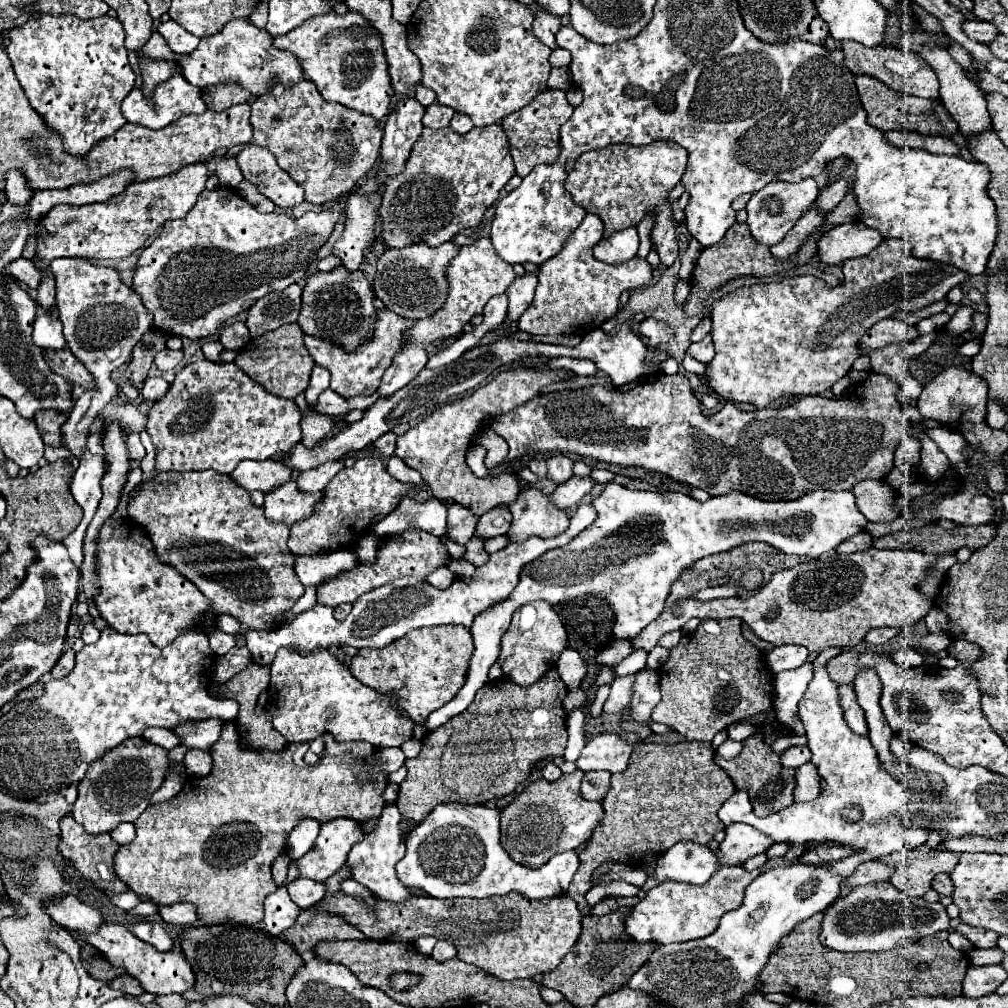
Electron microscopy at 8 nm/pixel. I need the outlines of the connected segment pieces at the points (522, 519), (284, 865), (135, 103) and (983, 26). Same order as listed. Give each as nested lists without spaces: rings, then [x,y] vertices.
[[[530,489],[524,491],[512,505],[512,527],[508,531],[510,541],[524,541],[532,535],[536,537],[556,537],[568,529],[568,511],[558,509],[550,503],[548,495]]]
[[[286,853],[278,855],[278,859],[274,859],[272,863],[272,879],[276,885],[286,883],[286,873],[288,873],[288,865],[290,865],[290,857]]]
[[[180,71],[172,73],[169,80],[158,83],[152,97],[146,97],[140,87],[134,87],[130,91],[130,95],[126,95],[126,99],[122,101],[122,115],[130,123],[138,123],[138,125],[148,127],[148,129],[162,129],[186,113],[203,113],[206,110],[207,106],[202,99],[201,89],[190,85]]]
[[[966,19],[962,23],[962,29],[966,31],[966,35],[970,39],[976,39],[980,43],[990,43],[996,35],[998,35],[998,29],[986,21],[976,21],[976,19]]]

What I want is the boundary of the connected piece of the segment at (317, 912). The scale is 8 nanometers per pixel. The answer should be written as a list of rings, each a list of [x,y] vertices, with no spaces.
[[[304,909],[296,925],[284,931],[284,939],[298,951],[306,953],[312,951],[318,941],[328,939],[366,939],[362,931],[354,925],[348,925],[340,915],[328,913],[322,909]]]

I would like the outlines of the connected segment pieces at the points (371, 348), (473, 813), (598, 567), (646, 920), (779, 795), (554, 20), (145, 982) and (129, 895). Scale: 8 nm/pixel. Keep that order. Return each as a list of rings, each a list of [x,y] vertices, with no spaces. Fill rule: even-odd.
[[[382,307],[378,311],[378,319],[376,319],[376,331],[374,337],[370,341],[364,341],[362,347],[356,349],[356,353],[346,353],[342,351],[338,345],[326,343],[324,339],[316,339],[316,337],[304,337],[304,343],[310,351],[310,357],[314,359],[316,365],[322,365],[330,371],[332,381],[330,381],[330,389],[336,391],[338,395],[350,399],[350,397],[358,397],[358,395],[372,395],[378,385],[380,379],[384,375],[384,371],[390,367],[390,361],[394,357],[394,353],[400,349],[402,343],[402,331],[408,329],[414,321],[410,319],[402,319],[400,315],[394,315],[390,309]]]
[[[440,803],[434,811],[406,837],[406,855],[396,865],[398,881],[408,889],[422,889],[430,897],[454,899],[454,897],[494,897],[516,891],[528,899],[544,899],[564,895],[578,869],[578,853],[566,851],[554,855],[546,865],[538,869],[514,863],[500,845],[500,809],[488,809],[486,805],[462,805]]]
[[[606,483],[602,495],[598,499],[594,499],[592,505],[594,505],[598,517],[586,531],[582,531],[582,535],[572,539],[568,545],[564,545],[560,549],[552,549],[546,555],[542,555],[540,559],[536,559],[534,563],[526,565],[514,593],[504,603],[486,609],[484,613],[478,615],[478,619],[474,619],[474,623],[470,627],[470,633],[474,639],[474,653],[470,657],[466,681],[452,701],[448,701],[446,705],[442,705],[434,713],[430,713],[430,717],[426,721],[428,729],[436,729],[436,727],[444,725],[454,715],[466,711],[466,707],[474,701],[476,691],[488,683],[488,669],[498,659],[500,639],[504,637],[504,631],[510,627],[512,613],[526,603],[532,603],[538,599],[544,599],[548,603],[562,603],[562,601],[578,599],[584,595],[594,595],[594,597],[606,599],[610,609],[616,615],[614,637],[634,639],[646,625],[650,625],[654,619],[658,619],[658,615],[664,611],[664,601],[666,601],[674,581],[678,581],[680,575],[702,557],[722,553],[722,551],[740,547],[750,541],[764,541],[786,555],[804,555],[804,557],[816,559],[822,553],[836,549],[840,543],[850,539],[850,535],[858,535],[868,523],[868,519],[858,511],[856,497],[852,495],[852,491],[842,491],[842,493],[814,491],[796,501],[762,501],[762,499],[738,493],[738,491],[730,491],[728,495],[710,497],[706,503],[700,503],[700,501],[692,499],[690,495],[678,493],[678,491],[654,493],[654,491],[628,489],[618,483]]]
[[[734,865],[734,867],[720,867],[704,885],[664,881],[658,887],[650,889],[646,897],[632,909],[632,913],[626,919],[626,933],[640,943],[656,941],[662,945],[706,937],[716,929],[720,917],[726,911],[740,907],[744,889],[762,873],[764,867],[748,871],[742,865]]]
[[[770,709],[766,711],[766,719],[764,723],[758,727],[758,731],[754,731],[752,737],[744,739],[742,745],[742,753],[732,759],[732,761],[726,761],[722,757],[714,757],[714,761],[728,771],[730,779],[734,781],[736,787],[746,787],[748,793],[750,793],[750,801],[752,801],[752,807],[754,807],[754,813],[758,817],[766,817],[774,811],[780,811],[784,807],[788,807],[792,801],[794,801],[794,787],[796,787],[796,775],[794,775],[794,769],[786,769],[782,763],[780,763],[780,753],[772,751],[772,743],[778,739],[778,737],[786,737],[786,735],[794,735],[792,727],[784,725],[778,721],[776,717],[776,711]]]
[[[530,1],[528,3],[530,9],[534,11],[534,23],[532,23],[532,31],[534,35],[544,43],[548,45],[550,49],[556,49],[556,41],[554,41],[554,35],[558,33],[560,29],[560,17],[554,17],[550,15],[550,11],[544,11],[544,7],[538,7],[538,3]]]
[[[104,923],[100,927],[98,933],[92,935],[84,935],[84,933],[72,933],[74,937],[82,937],[84,941],[88,941],[90,945],[98,947],[100,953],[106,955],[106,959],[114,965],[114,967],[122,967],[126,969],[128,975],[136,977],[140,981],[140,985],[156,995],[166,995],[166,993],[186,993],[190,987],[194,987],[194,971],[192,967],[186,963],[184,955],[176,949],[172,949],[170,953],[158,953],[154,947],[150,947],[148,943],[140,941],[138,937],[134,937],[134,933],[130,933],[126,927],[122,925],[114,925],[114,923]]]
[[[126,891],[126,893],[120,893],[120,895],[108,895],[108,899],[110,899],[114,905],[118,905],[120,909],[126,909],[126,911],[134,909],[134,907],[142,901],[134,891]]]

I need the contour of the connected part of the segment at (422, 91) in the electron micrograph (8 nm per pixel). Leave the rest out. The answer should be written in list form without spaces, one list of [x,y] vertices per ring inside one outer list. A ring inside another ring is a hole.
[[[418,85],[418,87],[416,87],[416,99],[418,99],[424,107],[428,107],[428,105],[432,105],[432,103],[436,101],[436,95],[434,95],[432,89],[428,89],[428,87],[424,87],[424,85]]]

